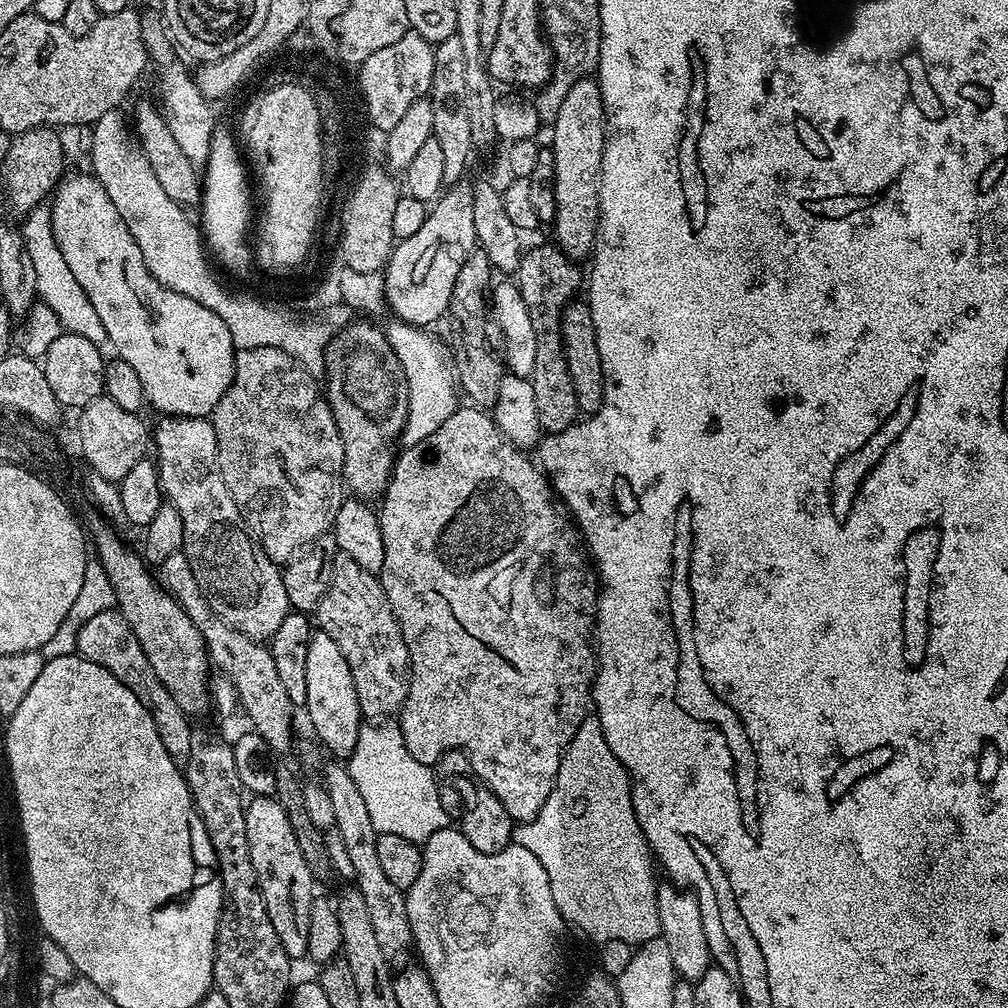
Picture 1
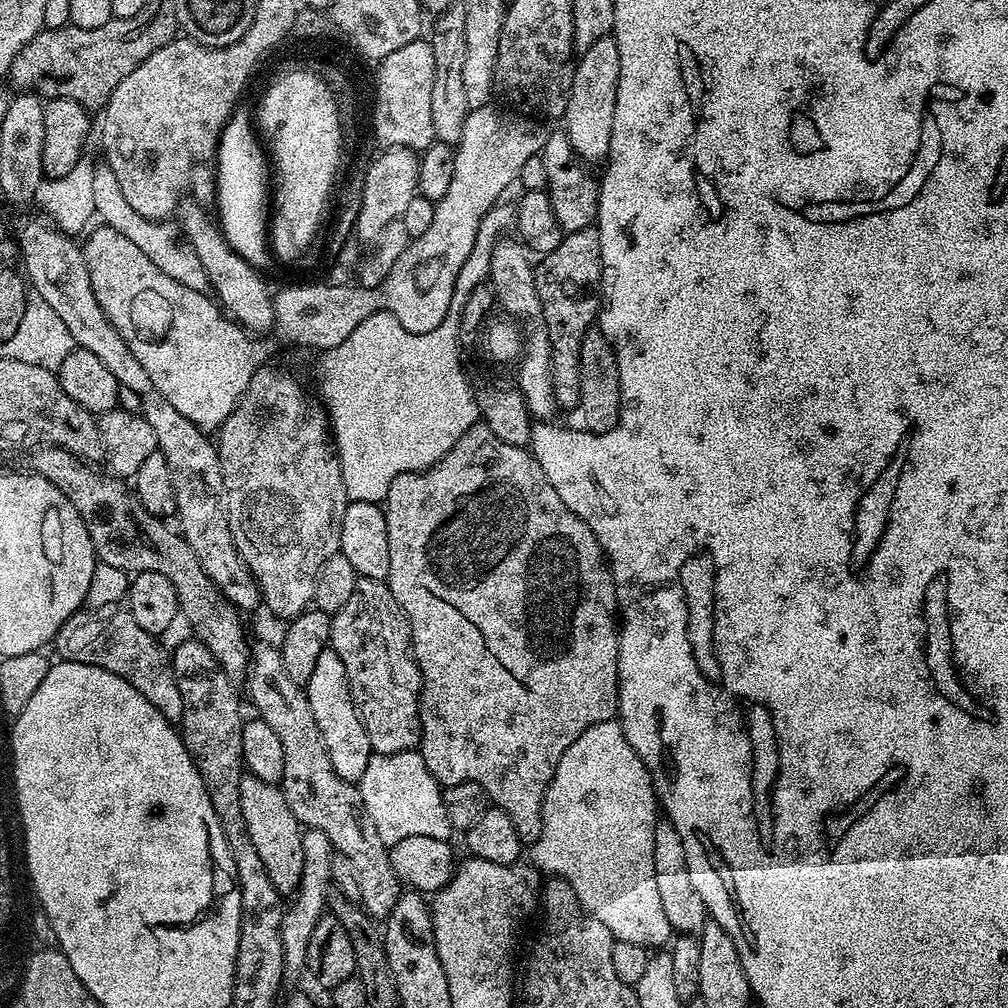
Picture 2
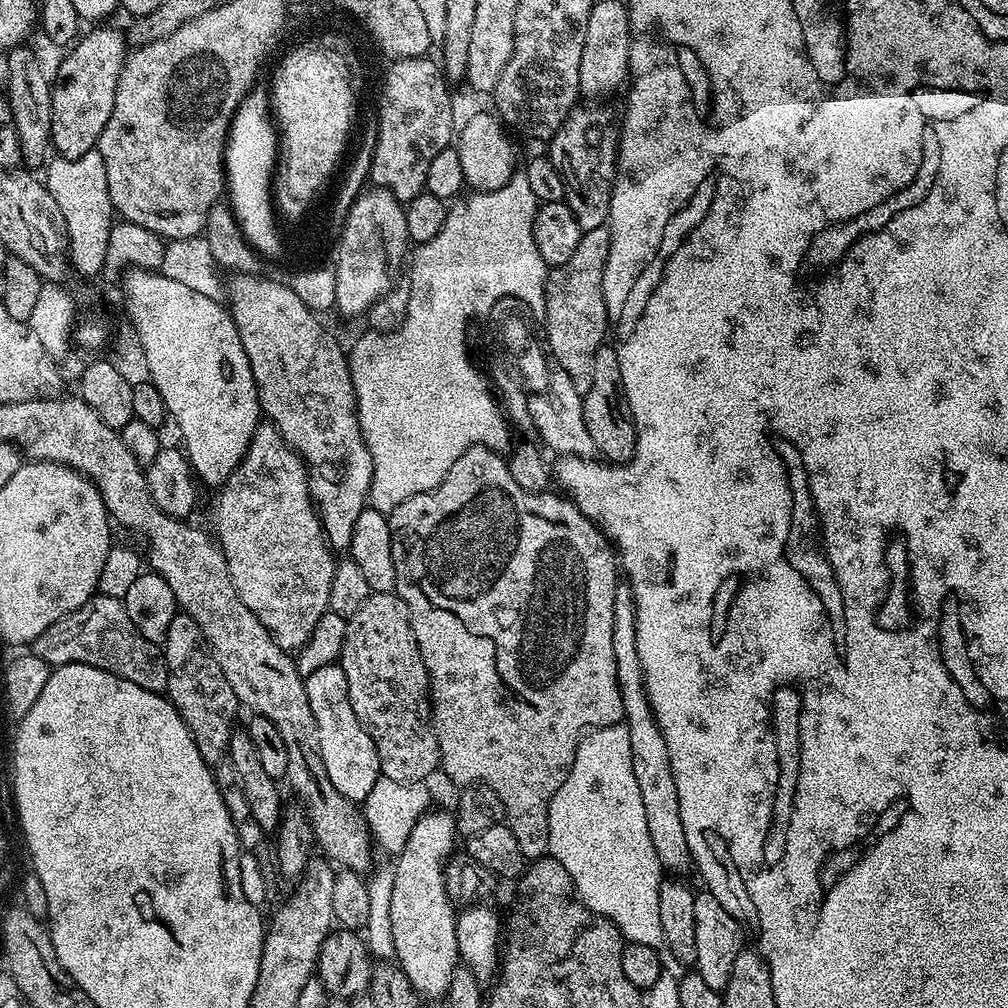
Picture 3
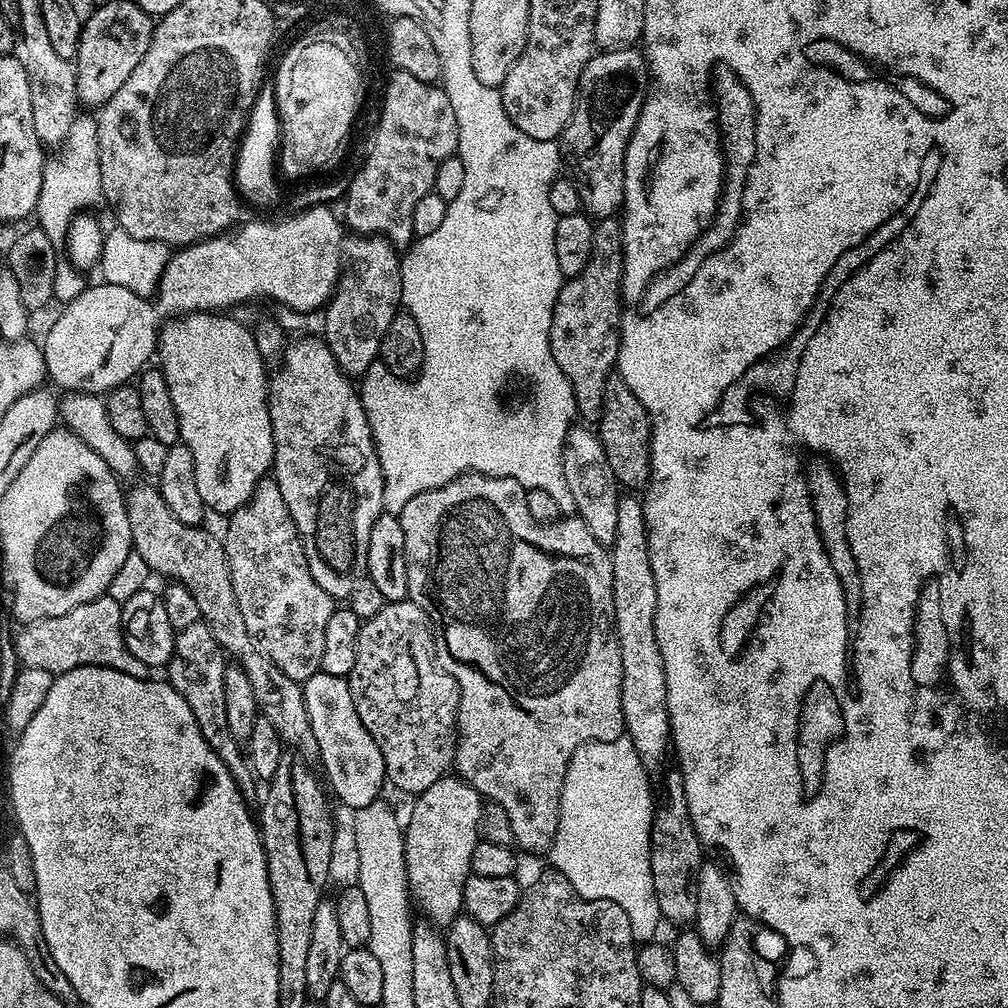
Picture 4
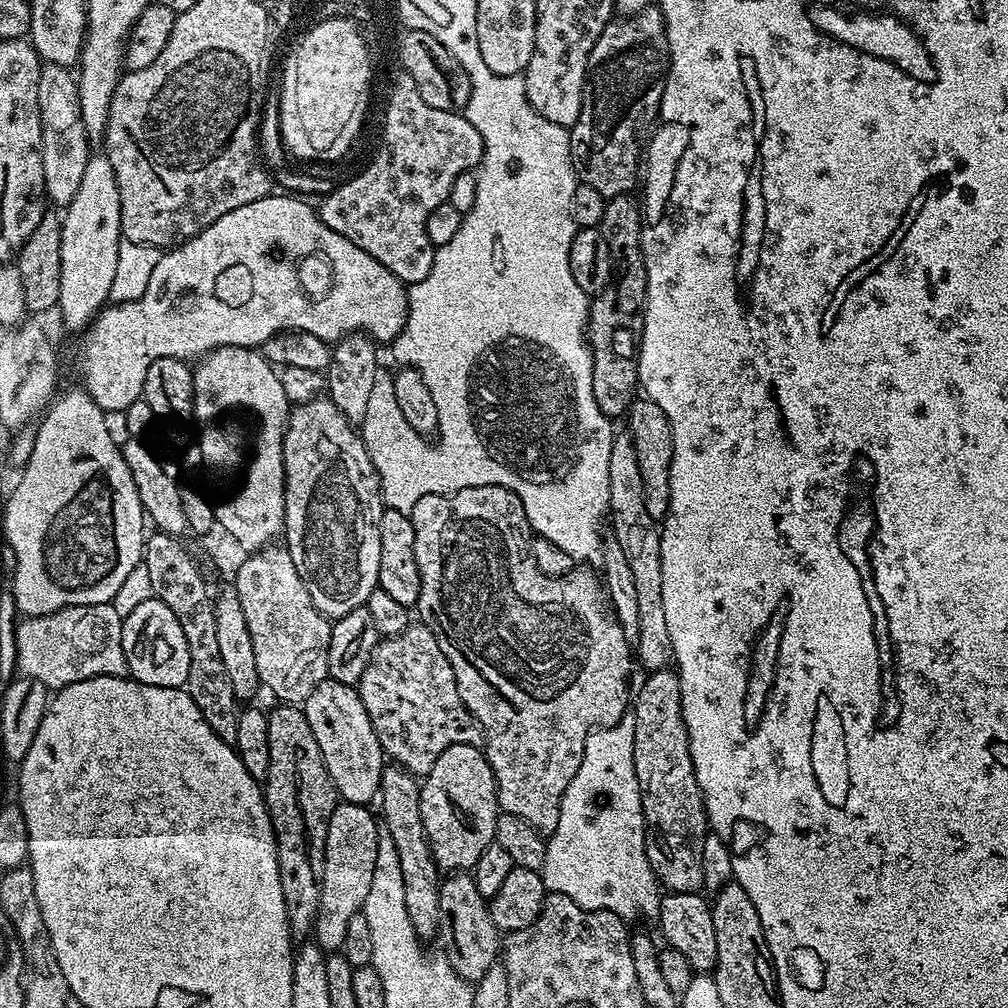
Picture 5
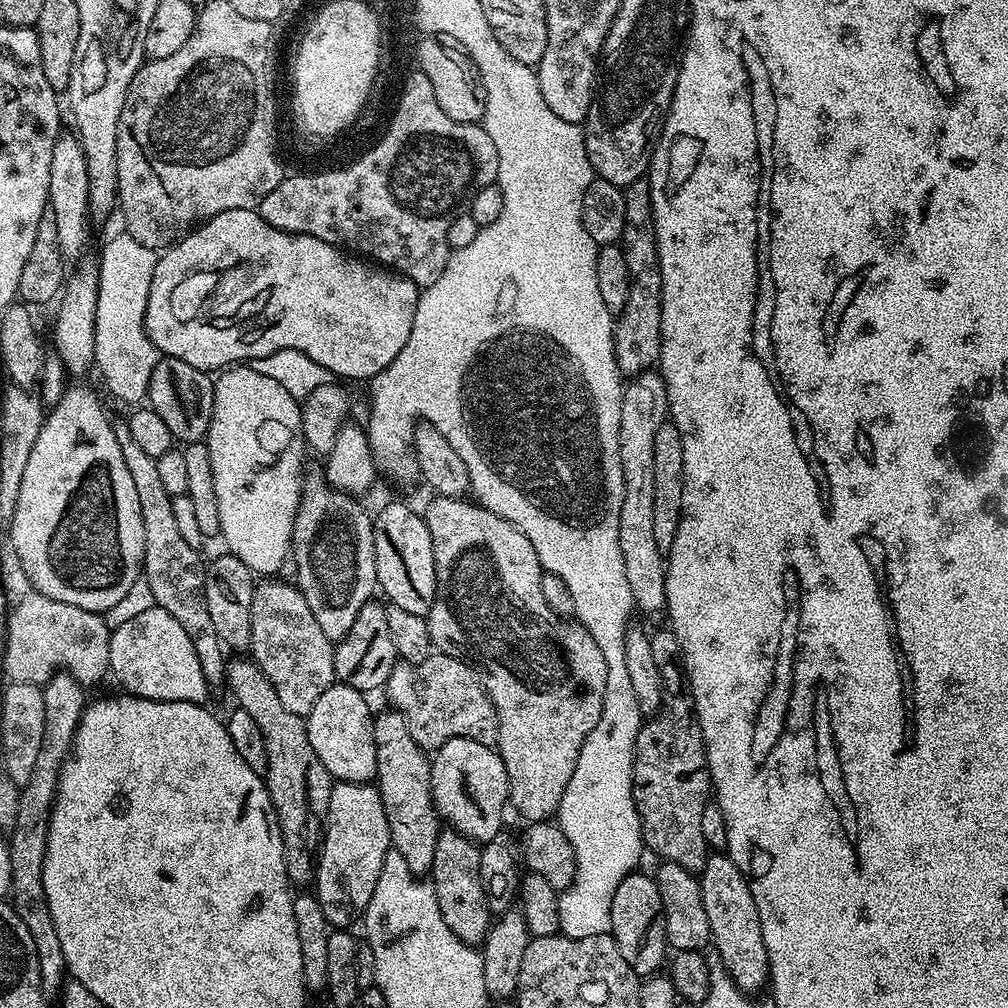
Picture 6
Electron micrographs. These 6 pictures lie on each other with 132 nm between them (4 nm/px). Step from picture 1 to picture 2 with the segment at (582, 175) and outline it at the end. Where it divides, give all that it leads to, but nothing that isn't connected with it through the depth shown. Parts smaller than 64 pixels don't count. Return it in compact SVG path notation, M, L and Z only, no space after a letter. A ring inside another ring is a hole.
M606 35L590 50L586 50L576 60L576 73L572 79L570 102L562 117L562 130L568 136L570 146L585 162L603 161L610 150L610 138L614 126L614 106L616 105L616 83L620 77L618 66L618 46L611 35Z

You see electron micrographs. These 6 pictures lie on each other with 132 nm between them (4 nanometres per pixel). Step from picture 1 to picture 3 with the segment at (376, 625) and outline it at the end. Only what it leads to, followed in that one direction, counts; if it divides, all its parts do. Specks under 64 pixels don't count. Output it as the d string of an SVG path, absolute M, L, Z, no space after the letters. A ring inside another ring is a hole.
M372 592L366 602L362 602L362 607L347 617L347 621L346 642L342 642L338 663L346 674L350 706L354 706L354 714L368 729L370 738L376 744L383 779L407 784L427 781L427 776L440 768L440 751L436 732L430 723L428 671L420 651L416 649L416 636L412 632L406 606L395 592Z

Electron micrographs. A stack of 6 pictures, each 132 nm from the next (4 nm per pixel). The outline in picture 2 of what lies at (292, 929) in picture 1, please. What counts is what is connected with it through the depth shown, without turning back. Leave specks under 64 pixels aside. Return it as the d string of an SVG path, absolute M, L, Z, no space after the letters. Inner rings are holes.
M245 774L240 778L238 794L242 798L242 818L246 818L250 842L254 842L254 850L258 850L262 858L262 866L266 866L266 874L270 874L274 890L278 890L281 897L291 897L300 885L304 861L300 820L294 818L294 810L290 810L280 784L262 782L262 778Z

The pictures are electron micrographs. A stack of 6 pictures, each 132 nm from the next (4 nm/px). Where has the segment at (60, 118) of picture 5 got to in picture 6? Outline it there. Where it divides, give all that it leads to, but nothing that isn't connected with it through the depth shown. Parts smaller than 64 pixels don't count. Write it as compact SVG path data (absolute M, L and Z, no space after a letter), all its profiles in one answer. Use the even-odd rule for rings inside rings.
M61 134L54 142L54 150L50 154L47 211L54 214L54 226L58 226L58 246L65 261L76 262L85 255L84 247L88 244L88 220L90 221L89 198L90 174L86 170L86 154L75 135Z

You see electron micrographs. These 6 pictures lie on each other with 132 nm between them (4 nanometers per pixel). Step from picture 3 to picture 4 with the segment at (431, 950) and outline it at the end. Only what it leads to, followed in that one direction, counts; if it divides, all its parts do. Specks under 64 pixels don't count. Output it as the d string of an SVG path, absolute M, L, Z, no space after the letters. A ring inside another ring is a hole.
M455 774L443 776L434 786L415 797L416 805L412 808L404 828L404 849L406 850L406 874L408 891L413 905L420 907L421 917L427 918L433 925L447 926L461 915L464 906L464 884L473 875L472 855L474 846L480 838L480 810L482 797L469 784Z

